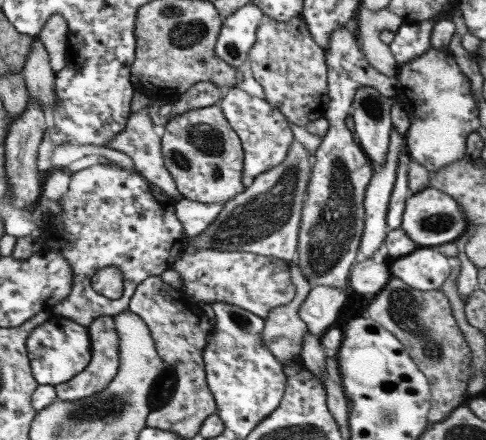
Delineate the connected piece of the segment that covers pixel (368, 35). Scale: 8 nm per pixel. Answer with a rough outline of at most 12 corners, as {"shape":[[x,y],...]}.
{"shape":[[387,8],[358,10],[355,39],[366,61],[386,77],[397,63],[379,32],[402,21]]}

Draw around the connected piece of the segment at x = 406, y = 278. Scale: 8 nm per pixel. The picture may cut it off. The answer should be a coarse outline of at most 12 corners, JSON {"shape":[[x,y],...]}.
{"shape":[[418,246],[388,271],[415,290],[439,290],[450,258]]}

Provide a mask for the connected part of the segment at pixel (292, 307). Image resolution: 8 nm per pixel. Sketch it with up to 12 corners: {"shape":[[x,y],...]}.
{"shape":[[289,262],[291,302],[263,319],[260,342],[277,362],[299,358],[308,332],[297,309],[310,289]]}

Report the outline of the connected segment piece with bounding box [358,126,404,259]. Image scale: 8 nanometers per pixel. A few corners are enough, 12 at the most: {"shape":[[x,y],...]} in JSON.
{"shape":[[390,128],[383,164],[364,190],[358,244],[369,259],[385,239],[386,210],[404,142]]}

